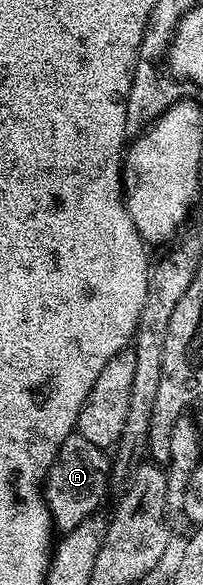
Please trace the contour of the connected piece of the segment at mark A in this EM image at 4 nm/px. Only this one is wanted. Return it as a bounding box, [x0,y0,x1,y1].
[44,433,111,533]

